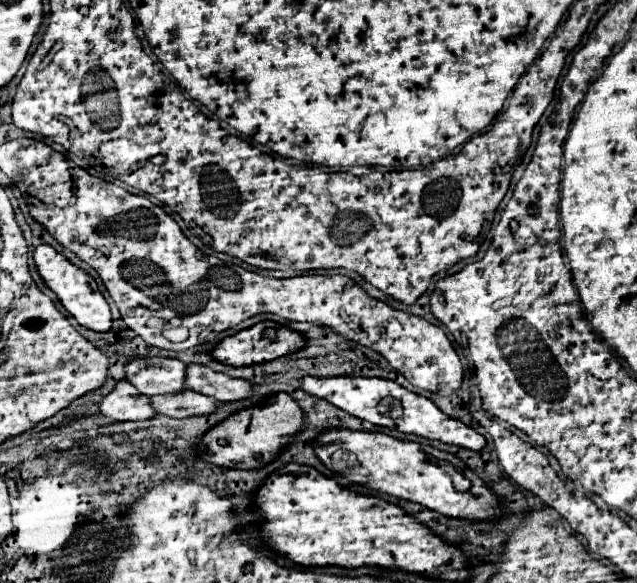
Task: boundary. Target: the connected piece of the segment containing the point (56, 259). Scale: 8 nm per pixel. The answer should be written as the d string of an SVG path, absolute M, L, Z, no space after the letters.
M40 244L34 250L34 262L36 262L36 270L38 270L40 278L44 280L44 284L58 296L62 306L70 312L72 318L76 318L76 322L80 326L94 330L94 332L108 332L112 328L110 306L104 300L104 296L100 294L92 276L88 276L84 270L80 270L78 266L68 262L60 252L56 252L52 246L46 246L46 244Z

